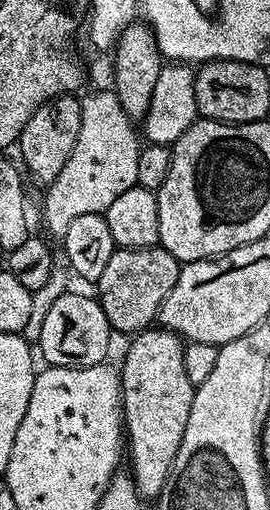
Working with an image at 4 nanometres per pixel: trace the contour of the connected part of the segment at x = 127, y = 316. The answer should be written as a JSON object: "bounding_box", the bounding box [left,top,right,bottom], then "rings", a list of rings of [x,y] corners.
{"bounding_box":[96,245,180,332],"rings":[[[161,245],[157,247],[119,247],[108,257],[108,265],[104,273],[100,273],[96,284],[96,298],[104,309],[111,328],[115,332],[145,331],[150,323],[159,318],[164,297],[172,293],[172,285],[176,285],[176,277],[180,264],[172,253],[168,253]]]}

